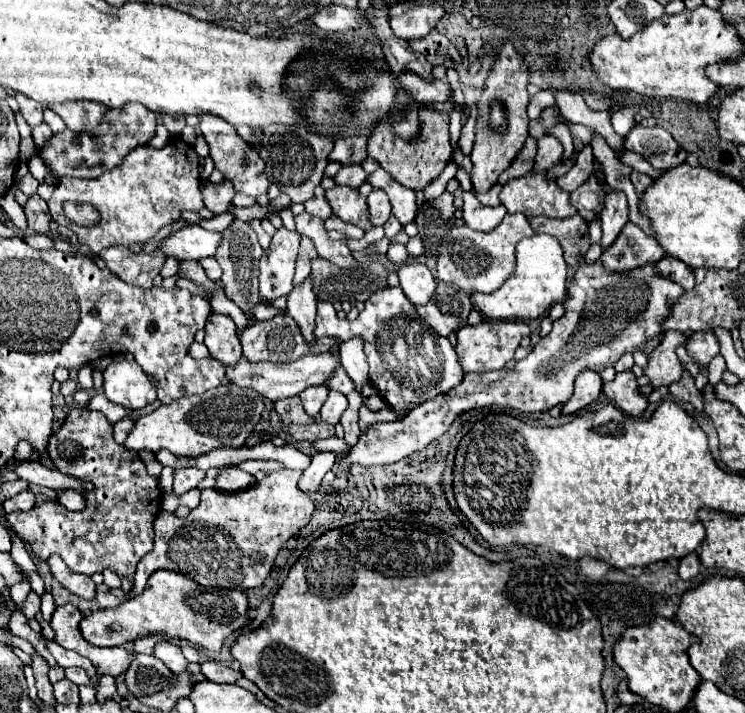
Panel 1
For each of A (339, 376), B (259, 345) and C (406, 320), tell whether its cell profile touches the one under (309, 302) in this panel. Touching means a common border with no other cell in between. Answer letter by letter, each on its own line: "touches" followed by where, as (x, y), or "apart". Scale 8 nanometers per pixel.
A: apart
B: touches (299, 328)
C: touches (314, 320)

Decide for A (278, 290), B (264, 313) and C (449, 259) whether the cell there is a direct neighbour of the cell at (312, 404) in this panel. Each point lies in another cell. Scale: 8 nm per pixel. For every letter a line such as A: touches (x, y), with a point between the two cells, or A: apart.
A: apart
B: apart
C: apart

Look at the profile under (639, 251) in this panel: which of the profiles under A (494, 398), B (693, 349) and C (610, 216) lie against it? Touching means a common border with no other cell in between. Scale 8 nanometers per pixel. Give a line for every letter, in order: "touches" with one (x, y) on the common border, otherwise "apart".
A: touches (623, 271)
B: apart
C: touches (616, 237)

